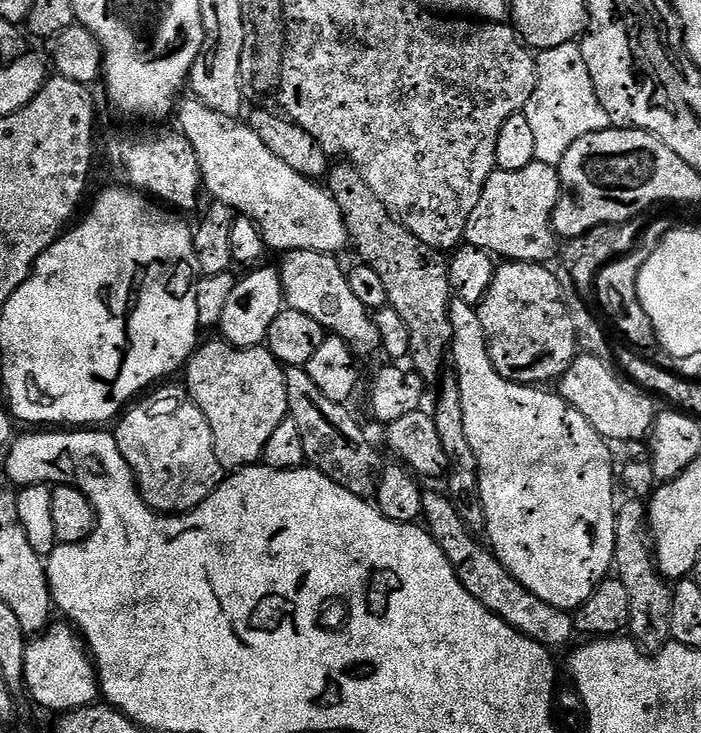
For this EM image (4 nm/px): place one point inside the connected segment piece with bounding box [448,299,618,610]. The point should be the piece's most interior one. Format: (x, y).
(545, 476)

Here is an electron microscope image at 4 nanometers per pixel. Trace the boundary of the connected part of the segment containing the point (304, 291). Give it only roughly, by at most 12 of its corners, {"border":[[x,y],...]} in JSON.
{"border":[[285,253],[287,307],[357,357],[379,351],[375,321],[335,255]]}

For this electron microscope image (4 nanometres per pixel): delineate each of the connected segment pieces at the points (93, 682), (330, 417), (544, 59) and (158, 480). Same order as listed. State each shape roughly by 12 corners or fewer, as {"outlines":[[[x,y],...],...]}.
{"outlines":[[[75,628],[29,643],[24,688],[55,714],[97,703],[96,665]],[[285,371],[306,461],[350,494],[375,497],[382,459],[345,405]],[[579,43],[536,56],[537,164],[610,127]],[[183,387],[159,388],[114,435],[157,514],[210,498],[222,469]]]}

